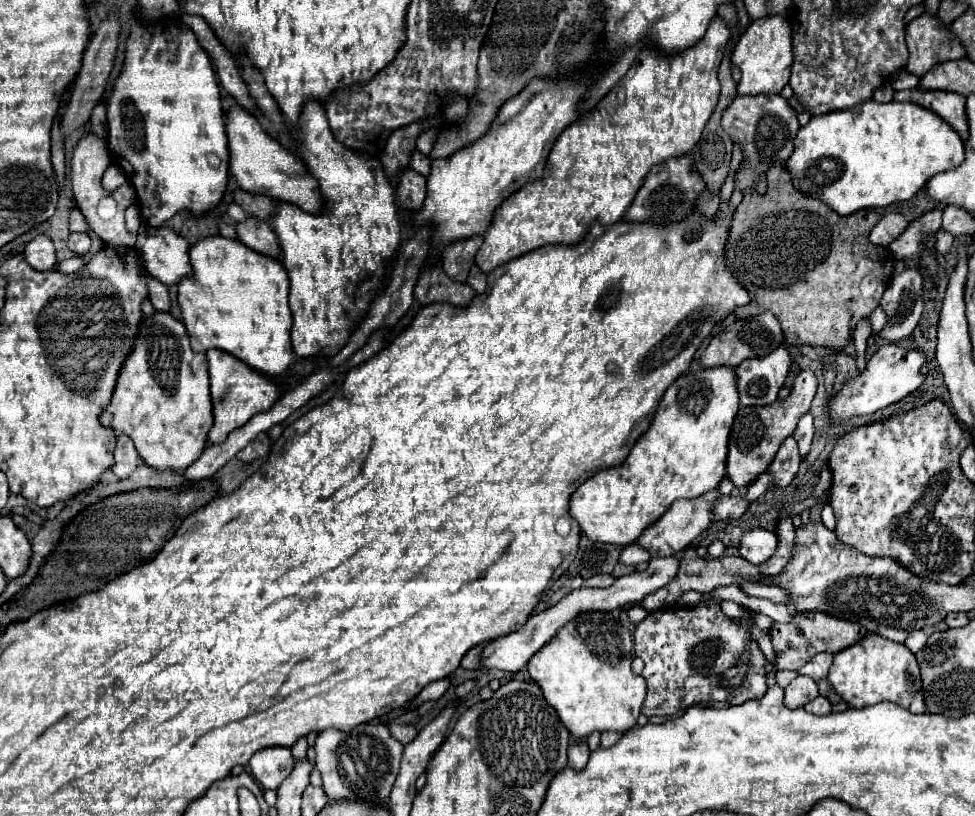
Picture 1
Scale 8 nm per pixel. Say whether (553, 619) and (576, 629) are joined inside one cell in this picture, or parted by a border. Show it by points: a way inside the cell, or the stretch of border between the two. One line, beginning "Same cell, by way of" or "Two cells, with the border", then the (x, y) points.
Two cells, with the border (526, 670), (530, 657), (546, 643), (549, 643), (560, 627), (566, 626), (572, 619), (577, 618), (583, 612), (610, 612)

